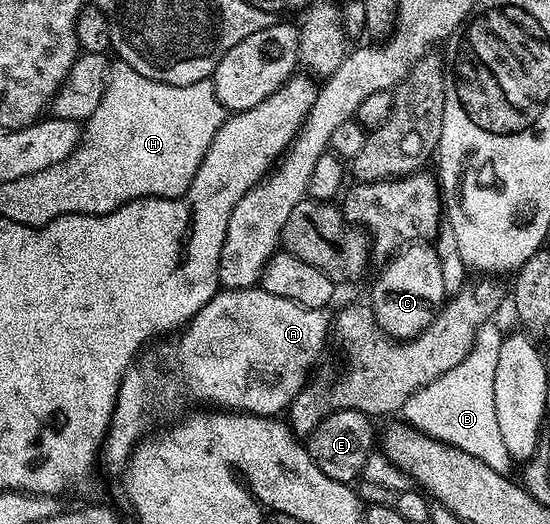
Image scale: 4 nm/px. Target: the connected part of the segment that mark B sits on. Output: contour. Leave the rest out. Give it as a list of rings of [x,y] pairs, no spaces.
[[[489,323],[482,330],[482,371],[469,371],[467,364],[460,365],[458,369],[424,385],[418,392],[412,392],[400,411],[403,420],[421,433],[481,458],[488,467],[506,475],[512,471],[514,462],[499,432],[494,402],[494,374],[504,337],[494,326]]]

